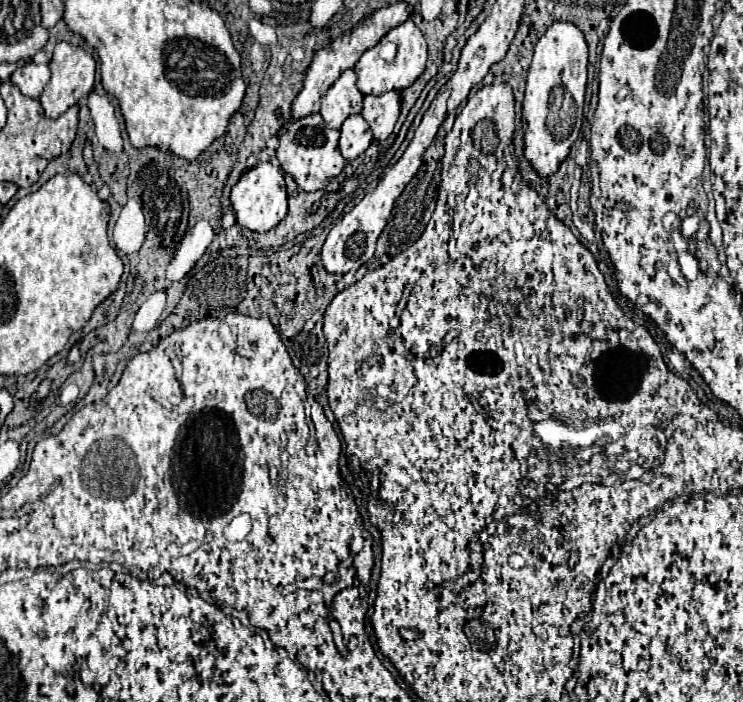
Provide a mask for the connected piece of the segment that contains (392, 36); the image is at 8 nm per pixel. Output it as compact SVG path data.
M406 20L392 28L374 48L366 50L356 62L354 72L358 74L358 90L362 94L380 96L388 90L404 90L416 82L426 66L426 40L412 20Z

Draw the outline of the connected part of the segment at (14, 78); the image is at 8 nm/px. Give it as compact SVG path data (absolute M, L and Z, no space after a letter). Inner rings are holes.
M28 62L14 70L10 76L10 82L28 98L40 98L44 86L50 80L50 70L46 64L34 64Z

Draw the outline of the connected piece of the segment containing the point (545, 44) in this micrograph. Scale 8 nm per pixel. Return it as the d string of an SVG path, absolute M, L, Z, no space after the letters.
M554 22L534 46L522 102L524 158L542 176L552 176L568 156L582 126L588 46L584 34L570 22Z

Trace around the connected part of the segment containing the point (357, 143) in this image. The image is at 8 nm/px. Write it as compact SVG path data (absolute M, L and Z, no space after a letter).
M360 114L348 116L342 122L342 128L340 128L340 152L342 152L344 160L358 158L362 152L366 152L370 142L372 142L370 126L366 124L366 120Z

